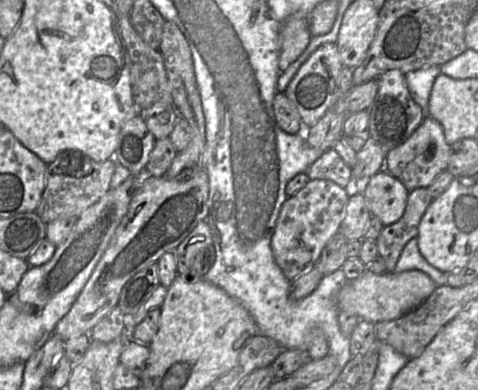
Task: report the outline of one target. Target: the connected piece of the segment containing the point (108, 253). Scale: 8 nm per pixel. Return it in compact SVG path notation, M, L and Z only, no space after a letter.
M205 169L182 180L169 179L165 175L144 175L107 249L69 312L56 324L54 334L64 342L82 334L89 334L91 329L117 305L123 286L136 273L158 262L163 254L174 253L196 225L206 220L208 197L209 180Z

